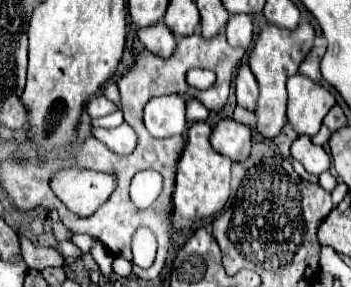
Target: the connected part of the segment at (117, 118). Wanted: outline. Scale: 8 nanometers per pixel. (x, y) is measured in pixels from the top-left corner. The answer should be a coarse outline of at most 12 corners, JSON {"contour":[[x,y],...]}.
{"contour":[[121,113],[93,119],[93,127],[117,127]]}

